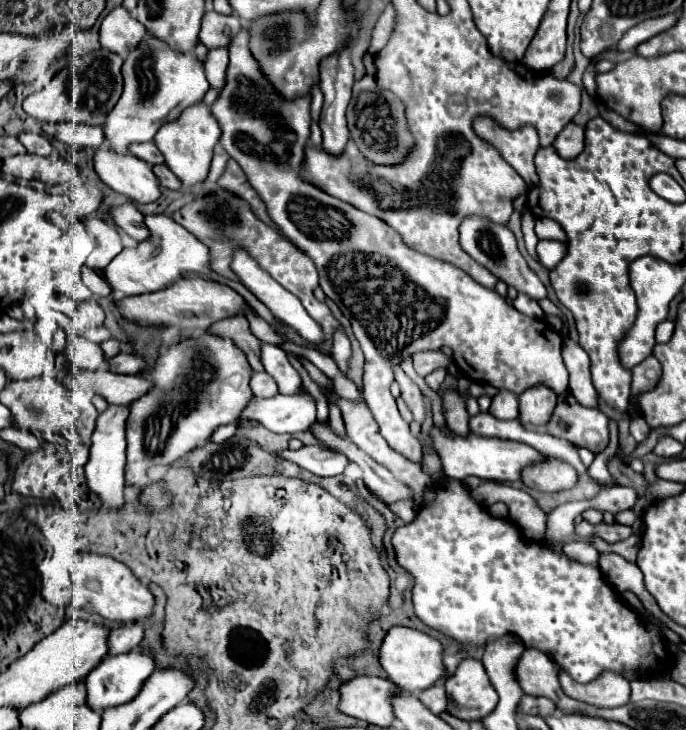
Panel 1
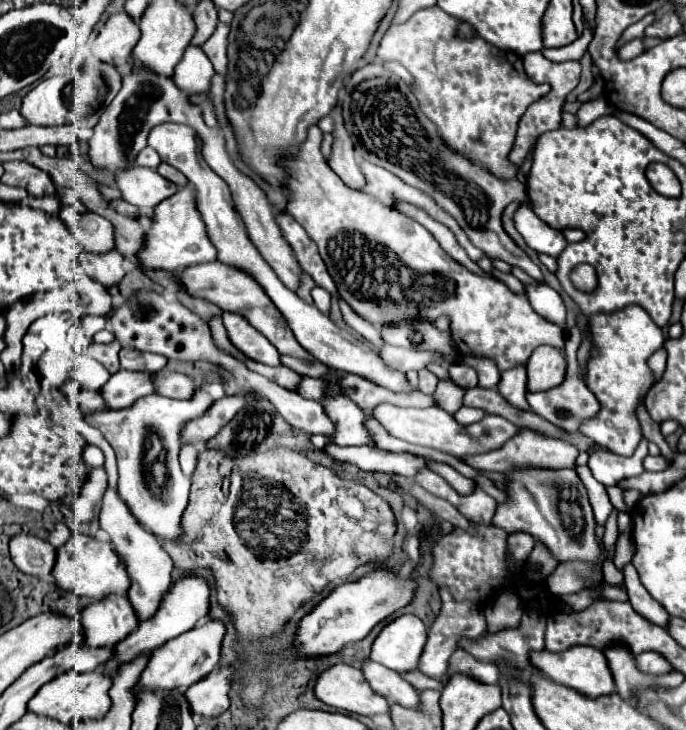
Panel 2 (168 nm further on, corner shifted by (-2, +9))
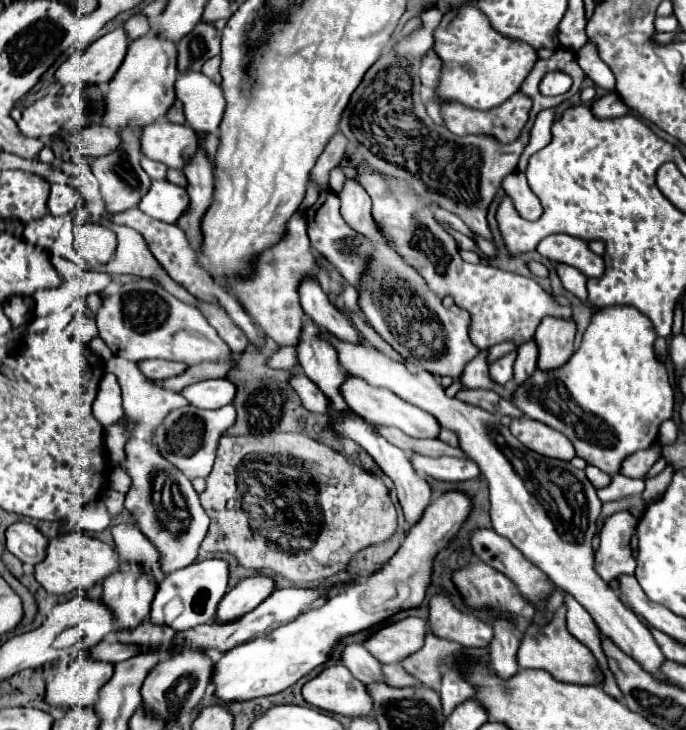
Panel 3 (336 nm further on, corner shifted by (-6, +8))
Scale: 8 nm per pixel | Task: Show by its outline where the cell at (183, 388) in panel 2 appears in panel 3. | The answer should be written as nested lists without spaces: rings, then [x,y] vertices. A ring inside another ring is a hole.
[[[226,378],[220,380],[202,380],[190,384],[182,390],[182,396],[196,408],[220,408],[232,402],[234,384]]]

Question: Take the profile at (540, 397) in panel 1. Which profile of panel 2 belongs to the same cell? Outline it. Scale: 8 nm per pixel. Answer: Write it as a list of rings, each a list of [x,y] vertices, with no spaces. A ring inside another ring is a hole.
[[[540,345],[530,355],[528,363],[528,391],[544,391],[560,385],[566,377],[566,359],[564,351],[554,349],[550,345]]]

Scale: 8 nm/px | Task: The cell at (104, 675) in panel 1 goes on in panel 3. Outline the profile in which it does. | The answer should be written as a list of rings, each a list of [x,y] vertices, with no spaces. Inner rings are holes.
[[[216,558],[214,560],[202,560],[202,562],[196,562],[196,564],[190,564],[182,570],[176,570],[176,572],[168,574],[166,580],[158,586],[158,592],[156,592],[154,602],[152,602],[150,622],[156,624],[156,626],[162,626],[164,624],[164,606],[174,598],[178,598],[184,606],[182,614],[176,616],[168,624],[176,632],[190,630],[190,628],[202,626],[206,622],[212,622],[212,618],[216,614],[216,608],[218,608],[218,602],[226,594],[226,584],[228,584],[228,564],[224,560],[216,560]]]

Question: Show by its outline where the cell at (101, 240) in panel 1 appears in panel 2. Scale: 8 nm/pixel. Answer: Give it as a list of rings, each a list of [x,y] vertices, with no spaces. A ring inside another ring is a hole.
[[[110,251],[104,255],[80,253],[80,257],[78,257],[78,263],[84,269],[84,273],[104,287],[108,287],[108,281],[112,285],[120,283],[120,279],[126,273],[122,267],[122,261],[124,261],[124,257],[118,251]]]

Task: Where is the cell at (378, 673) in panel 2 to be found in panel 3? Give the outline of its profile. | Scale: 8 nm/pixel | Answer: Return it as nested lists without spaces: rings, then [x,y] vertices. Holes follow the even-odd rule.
[[[350,644],[344,648],[342,664],[352,672],[354,678],[358,678],[364,684],[384,682],[382,664],[360,644]]]

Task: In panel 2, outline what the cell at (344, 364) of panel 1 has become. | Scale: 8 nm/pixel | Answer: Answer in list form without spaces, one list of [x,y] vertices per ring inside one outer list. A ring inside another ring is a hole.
[[[314,287],[312,289],[312,299],[314,299],[314,305],[320,309],[320,311],[330,311],[330,293],[322,287]]]

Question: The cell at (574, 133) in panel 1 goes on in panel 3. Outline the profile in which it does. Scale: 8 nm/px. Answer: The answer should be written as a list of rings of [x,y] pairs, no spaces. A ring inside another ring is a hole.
[[[610,92],[598,100],[592,102],[590,106],[592,114],[596,118],[616,118],[631,112],[631,110],[623,103],[618,94]]]

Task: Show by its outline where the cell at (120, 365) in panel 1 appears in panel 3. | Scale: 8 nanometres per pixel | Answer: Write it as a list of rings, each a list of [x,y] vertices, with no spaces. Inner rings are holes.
[[[140,360],[138,368],[146,378],[158,380],[158,378],[168,378],[168,376],[180,374],[180,370],[184,370],[186,364],[172,362],[172,360]]]

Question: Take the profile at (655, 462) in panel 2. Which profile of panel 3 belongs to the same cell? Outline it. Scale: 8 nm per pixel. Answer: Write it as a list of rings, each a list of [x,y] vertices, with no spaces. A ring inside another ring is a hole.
[[[650,448],[648,450],[642,450],[642,452],[636,452],[632,454],[630,458],[626,458],[622,462],[622,468],[620,472],[624,476],[630,476],[630,478],[644,478],[650,470],[652,462],[650,462]]]

